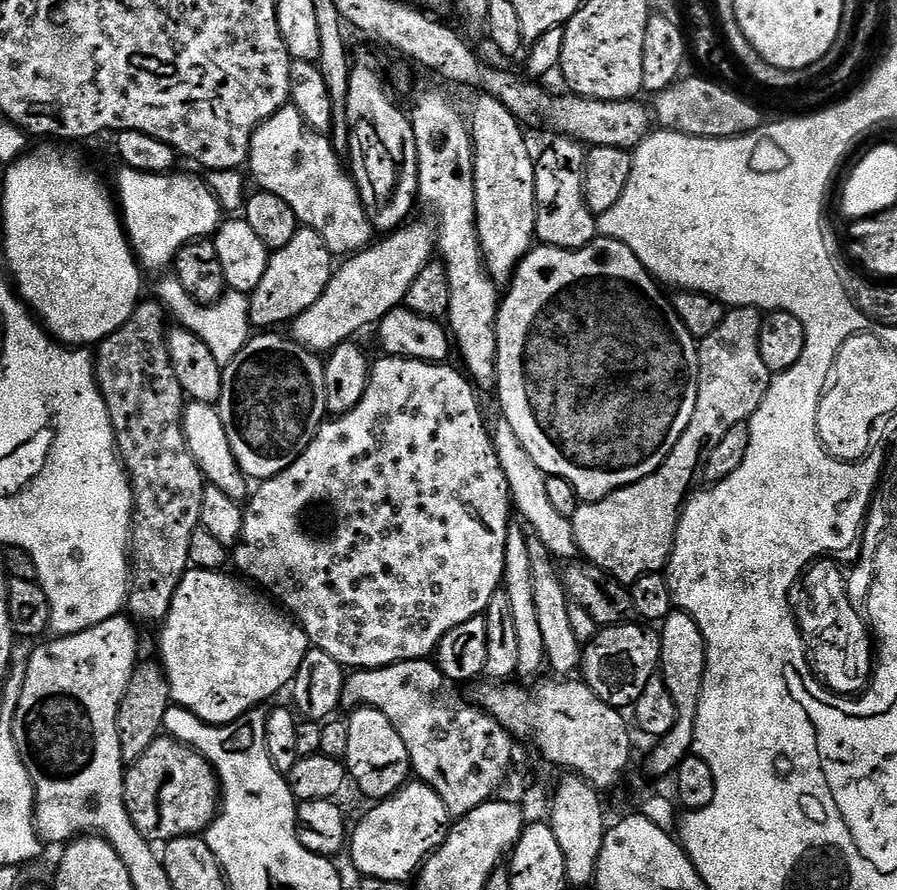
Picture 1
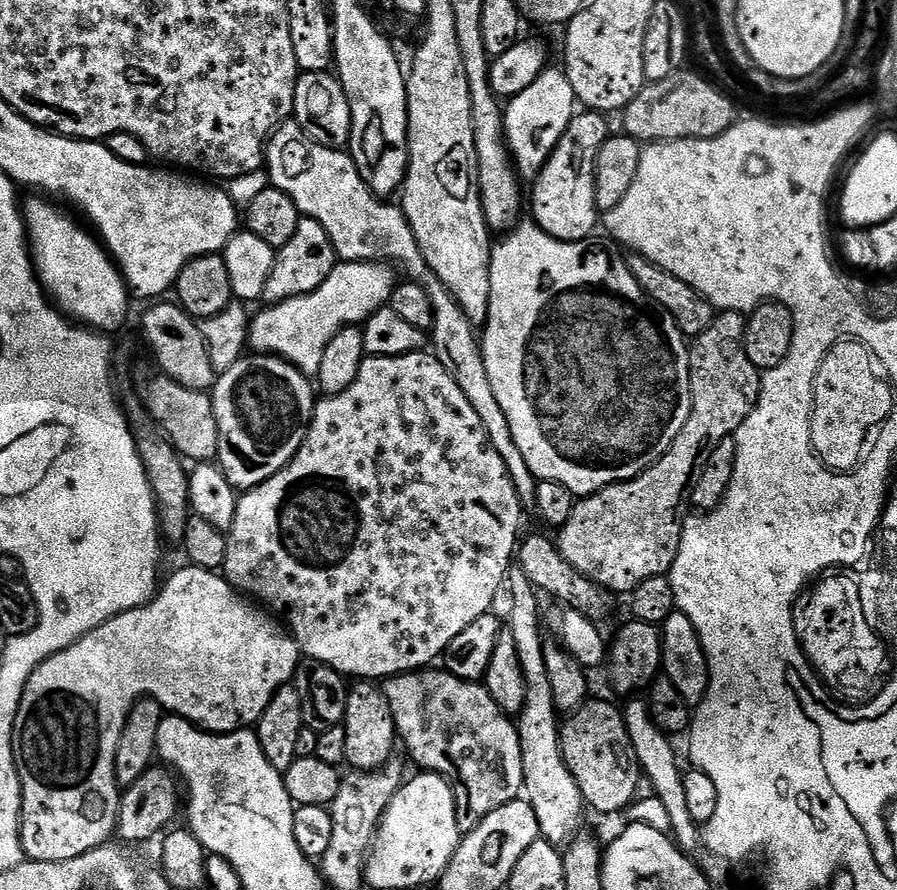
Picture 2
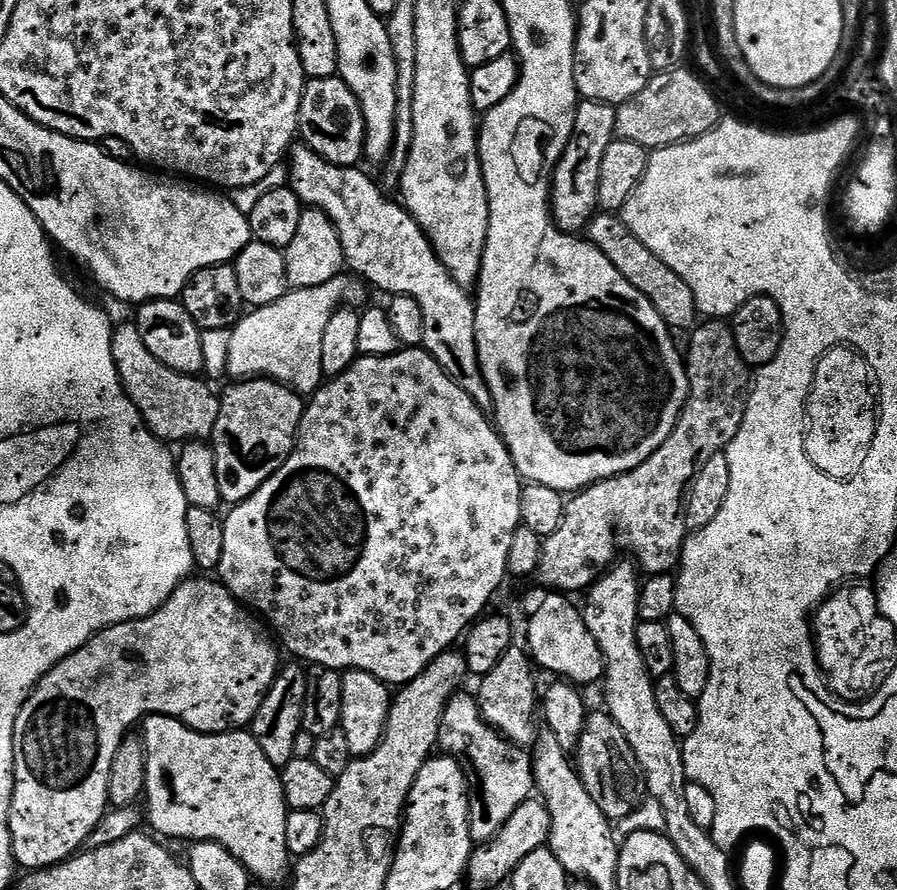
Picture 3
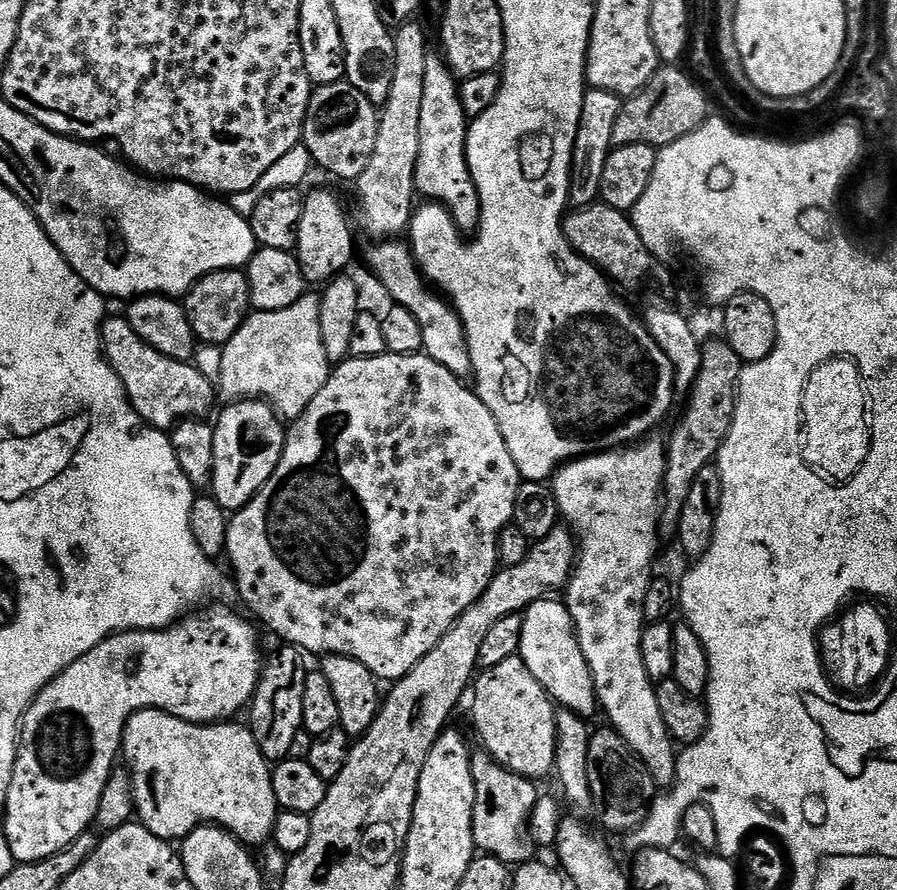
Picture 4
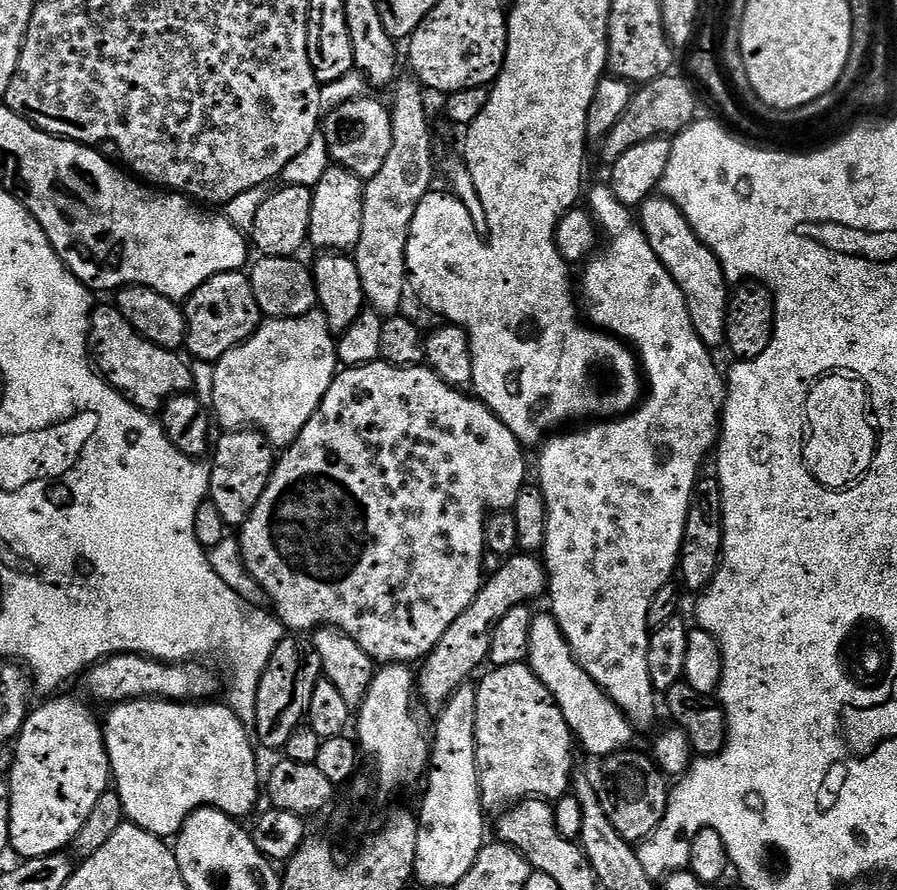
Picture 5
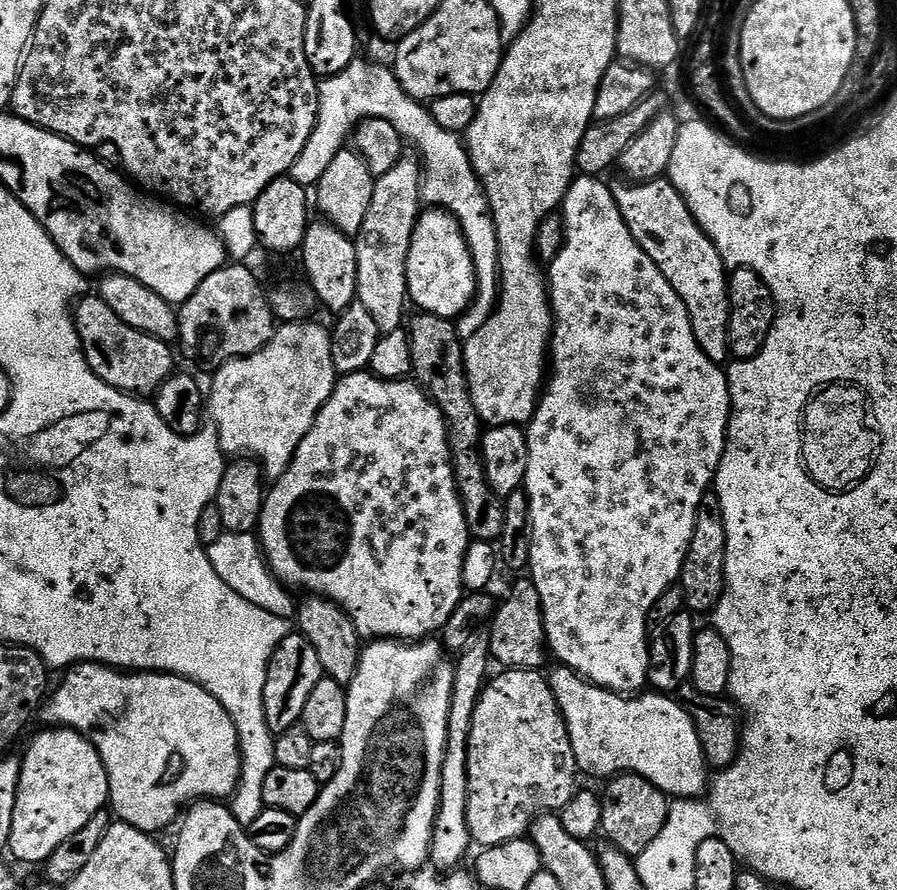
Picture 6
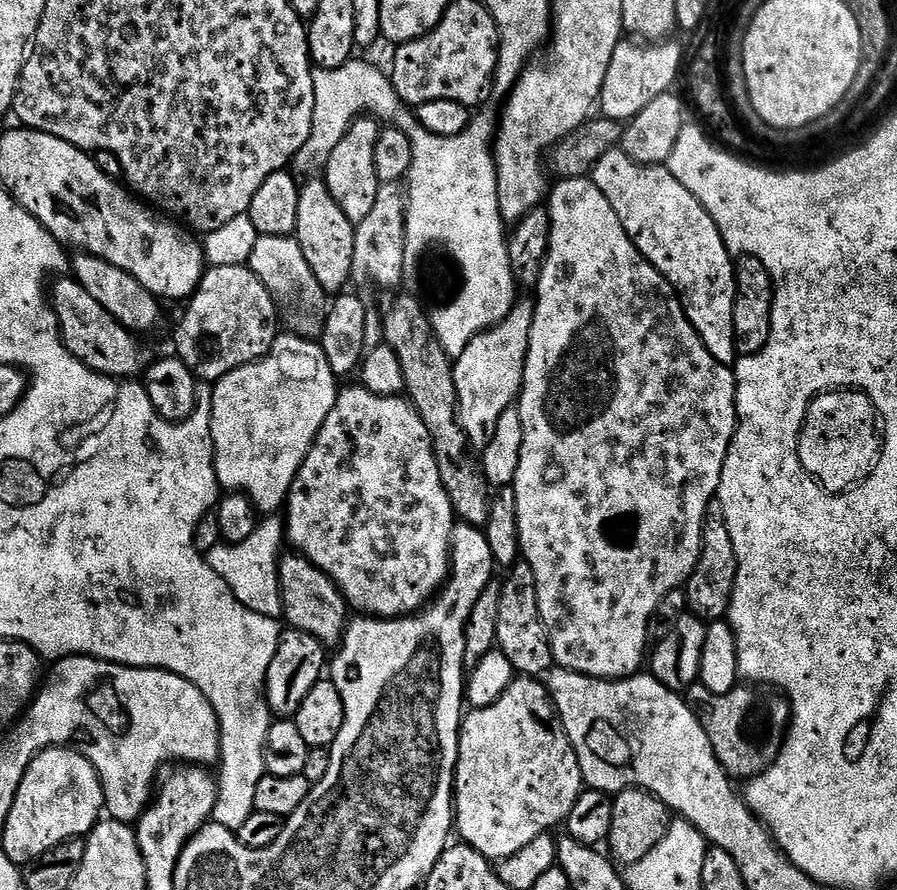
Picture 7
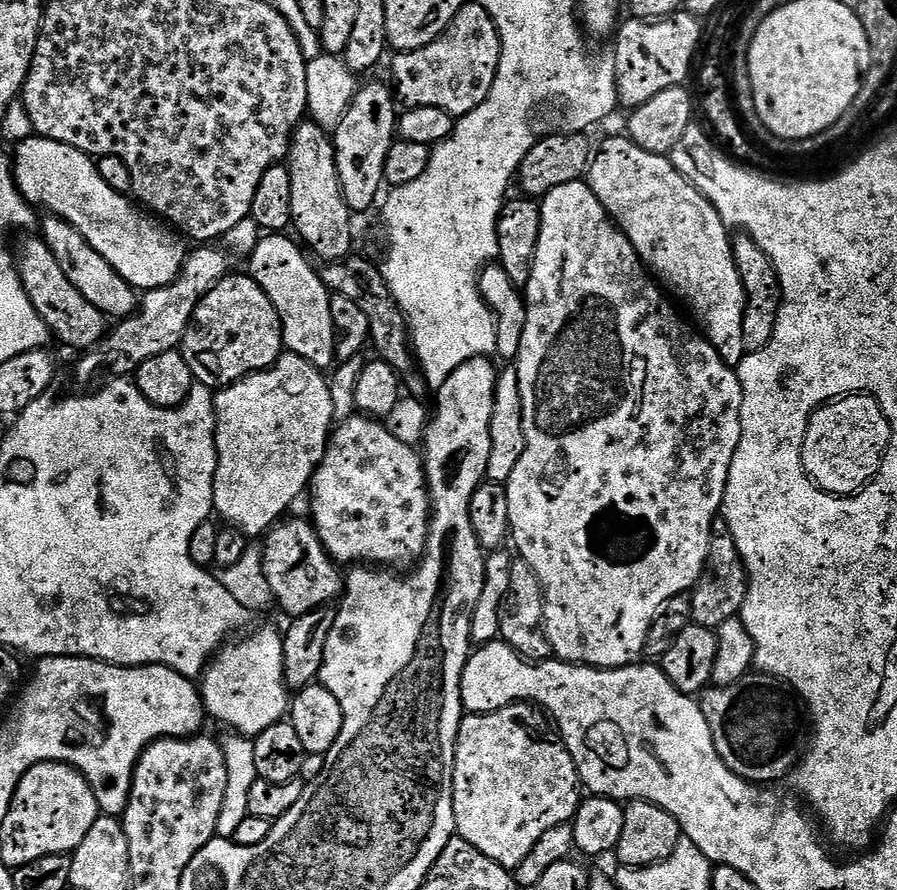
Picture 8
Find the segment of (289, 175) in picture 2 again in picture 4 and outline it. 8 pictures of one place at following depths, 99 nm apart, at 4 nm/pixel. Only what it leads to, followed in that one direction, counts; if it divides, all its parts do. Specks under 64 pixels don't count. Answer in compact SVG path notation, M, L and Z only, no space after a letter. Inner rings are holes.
M391 238L373 243L373 248L368 252L368 264L372 267L373 274L380 279L381 286L388 291L392 302L401 308L410 310L410 314L418 318L418 326L422 326L424 352L430 358L434 358L434 362L446 366L450 374L461 378L471 377L472 359L468 353L468 343L464 337L464 327L460 316L439 291L433 290L426 283L409 245L404 242L399 244L399 242L399 239Z

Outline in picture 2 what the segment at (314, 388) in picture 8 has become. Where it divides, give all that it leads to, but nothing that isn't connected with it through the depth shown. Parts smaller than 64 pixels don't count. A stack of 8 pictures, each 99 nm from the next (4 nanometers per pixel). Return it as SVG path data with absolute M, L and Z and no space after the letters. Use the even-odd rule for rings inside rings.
M375 260L337 263L336 269L328 275L326 282L322 282L322 286L318 286L318 290L265 307L265 312L251 317L248 330L251 351L281 356L305 376L315 377L318 366L322 366L322 354L326 346L330 346L330 338L334 338L334 334L344 328L363 325L375 312L389 307L398 277L388 268L391 267L387 263Z

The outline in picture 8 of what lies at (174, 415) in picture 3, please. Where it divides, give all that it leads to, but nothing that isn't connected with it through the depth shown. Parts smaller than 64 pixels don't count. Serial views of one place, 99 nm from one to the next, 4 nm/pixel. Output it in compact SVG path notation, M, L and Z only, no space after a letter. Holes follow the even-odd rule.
M32 234L29 240L24 240L18 248L18 271L20 281L30 298L34 302L34 310L49 326L51 335L56 336L64 344L69 344L72 348L84 348L80 350L92 350L96 343L103 341L106 336L104 324L106 318L66 278L66 273L62 271L62 266L58 266L58 258L50 254L46 242L39 235Z

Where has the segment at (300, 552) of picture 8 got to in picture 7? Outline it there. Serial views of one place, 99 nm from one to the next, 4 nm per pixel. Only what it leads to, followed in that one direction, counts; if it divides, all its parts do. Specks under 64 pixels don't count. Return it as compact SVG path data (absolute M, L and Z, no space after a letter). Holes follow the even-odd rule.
M299 554L291 555L285 555L279 561L281 600L284 603L283 619L286 624L288 620L287 627L310 634L326 646L339 645L350 623L348 601L344 599L339 586L314 562Z

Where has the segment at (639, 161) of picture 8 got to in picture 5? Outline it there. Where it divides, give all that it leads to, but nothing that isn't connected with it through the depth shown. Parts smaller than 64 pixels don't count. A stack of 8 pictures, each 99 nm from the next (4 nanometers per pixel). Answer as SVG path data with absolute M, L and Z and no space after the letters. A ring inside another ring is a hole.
M653 194L640 205L638 223L644 231L644 237L650 242L650 250L658 254L658 262L666 266L670 278L674 278L674 282L682 290L690 322L698 338L702 338L709 349L716 350L719 344L721 347L725 343L724 319L728 309L730 281L725 278L716 255L698 239L696 231L692 229L690 222L686 222L678 206L664 199L663 195Z

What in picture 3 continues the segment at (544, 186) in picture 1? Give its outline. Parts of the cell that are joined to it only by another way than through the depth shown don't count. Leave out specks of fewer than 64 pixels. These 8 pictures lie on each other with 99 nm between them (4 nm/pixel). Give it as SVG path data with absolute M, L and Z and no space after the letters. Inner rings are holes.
M581 99L576 106L574 130L570 134L570 142L556 163L556 170L552 173L551 182L551 209L552 220L561 232L580 234L587 229L592 217L598 212L598 173L602 171L602 157L606 154L606 146L617 139L616 135L616 108L611 104L603 104L597 100Z

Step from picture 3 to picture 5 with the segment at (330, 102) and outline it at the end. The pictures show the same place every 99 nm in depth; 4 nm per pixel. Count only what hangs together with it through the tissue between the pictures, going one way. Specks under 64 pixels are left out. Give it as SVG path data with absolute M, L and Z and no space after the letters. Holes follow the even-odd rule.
M361 98L347 100L335 105L332 112L323 117L322 139L328 148L328 154L333 165L346 169L354 174L361 182L367 182L378 174L391 144L391 114L376 100Z

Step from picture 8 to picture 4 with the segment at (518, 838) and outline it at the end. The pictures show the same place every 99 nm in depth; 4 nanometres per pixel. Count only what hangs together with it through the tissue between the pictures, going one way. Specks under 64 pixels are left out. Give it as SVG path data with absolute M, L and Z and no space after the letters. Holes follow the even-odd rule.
M518 654L506 658L506 662L498 662L498 666L493 668L483 669L475 677L474 687L470 692L470 700L472 696L472 724L476 727L476 732L480 735L480 740L482 743L483 751L487 752L492 759L497 760L500 765L502 765L506 770L510 770L514 774L519 776L525 776L527 780L533 782L540 782L543 776L551 777L553 775L554 769L556 767L556 713L558 711L557 705L554 703L551 696L544 687L538 682L538 678L534 678L534 674L530 674L530 670L526 666L526 662Z

